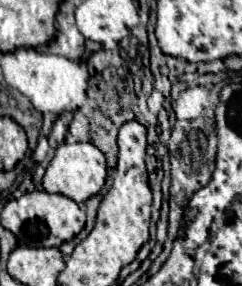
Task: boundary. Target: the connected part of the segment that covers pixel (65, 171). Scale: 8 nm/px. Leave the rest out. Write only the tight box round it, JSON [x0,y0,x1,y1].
[44,144,106,204]

